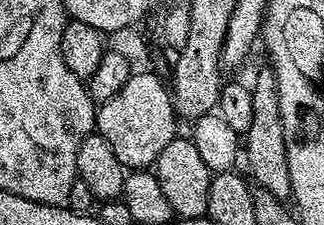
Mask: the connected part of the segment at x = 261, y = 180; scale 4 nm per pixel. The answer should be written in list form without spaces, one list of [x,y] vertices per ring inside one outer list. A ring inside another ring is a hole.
[[[270,66],[258,69],[255,72],[255,84],[250,89],[253,98],[253,122],[245,133],[245,160],[247,156],[248,168],[246,171],[258,187],[269,190],[269,194],[286,201],[291,194],[289,158],[285,154],[285,130],[279,109],[279,91],[275,71]]]

